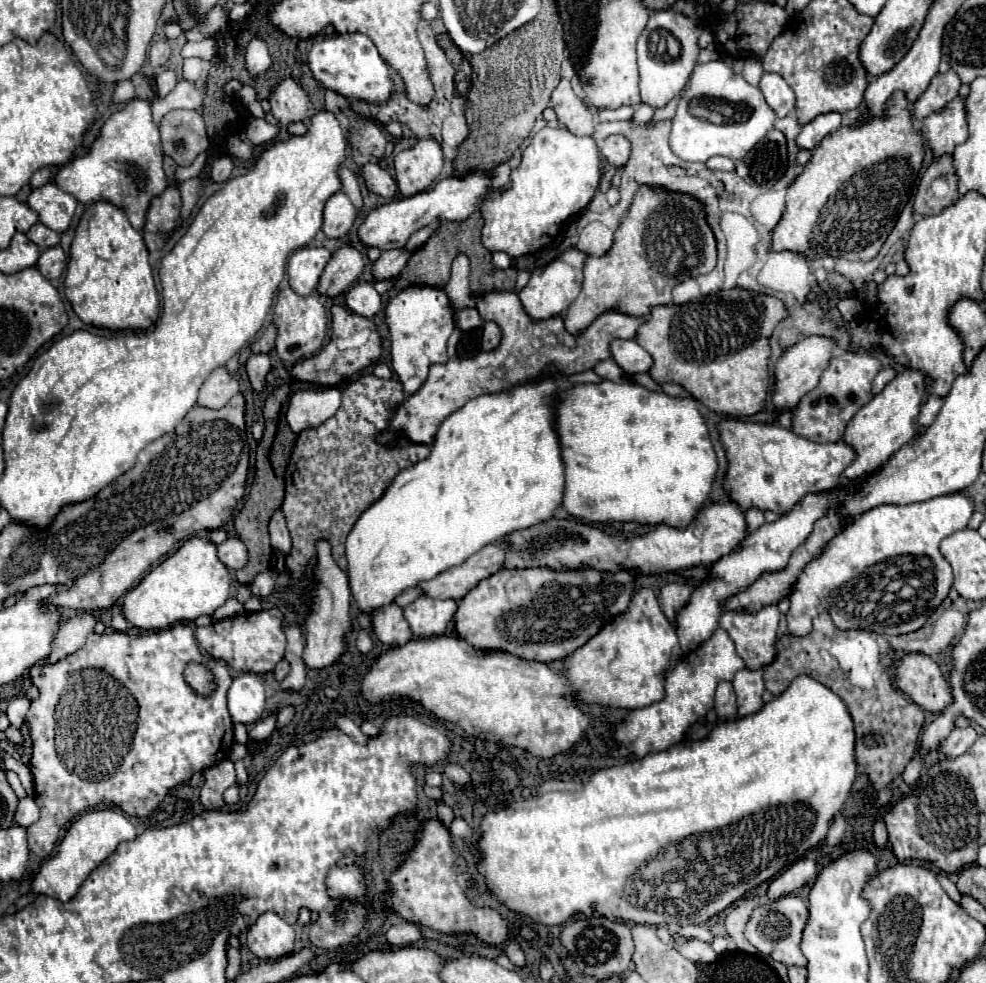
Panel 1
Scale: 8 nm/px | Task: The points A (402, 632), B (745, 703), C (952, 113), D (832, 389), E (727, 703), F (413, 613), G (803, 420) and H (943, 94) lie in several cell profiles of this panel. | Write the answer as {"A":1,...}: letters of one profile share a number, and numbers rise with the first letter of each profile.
{"A":1,"B":2,"C":3,"D":4,"E":5,"F":6,"G":4,"H":7}

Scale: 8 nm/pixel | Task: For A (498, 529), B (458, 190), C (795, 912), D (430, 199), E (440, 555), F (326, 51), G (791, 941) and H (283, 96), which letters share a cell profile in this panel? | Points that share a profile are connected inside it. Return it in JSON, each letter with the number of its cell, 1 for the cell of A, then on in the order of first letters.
{"A":1,"B":2,"C":3,"D":2,"E":1,"F":4,"G":3,"H":5}

